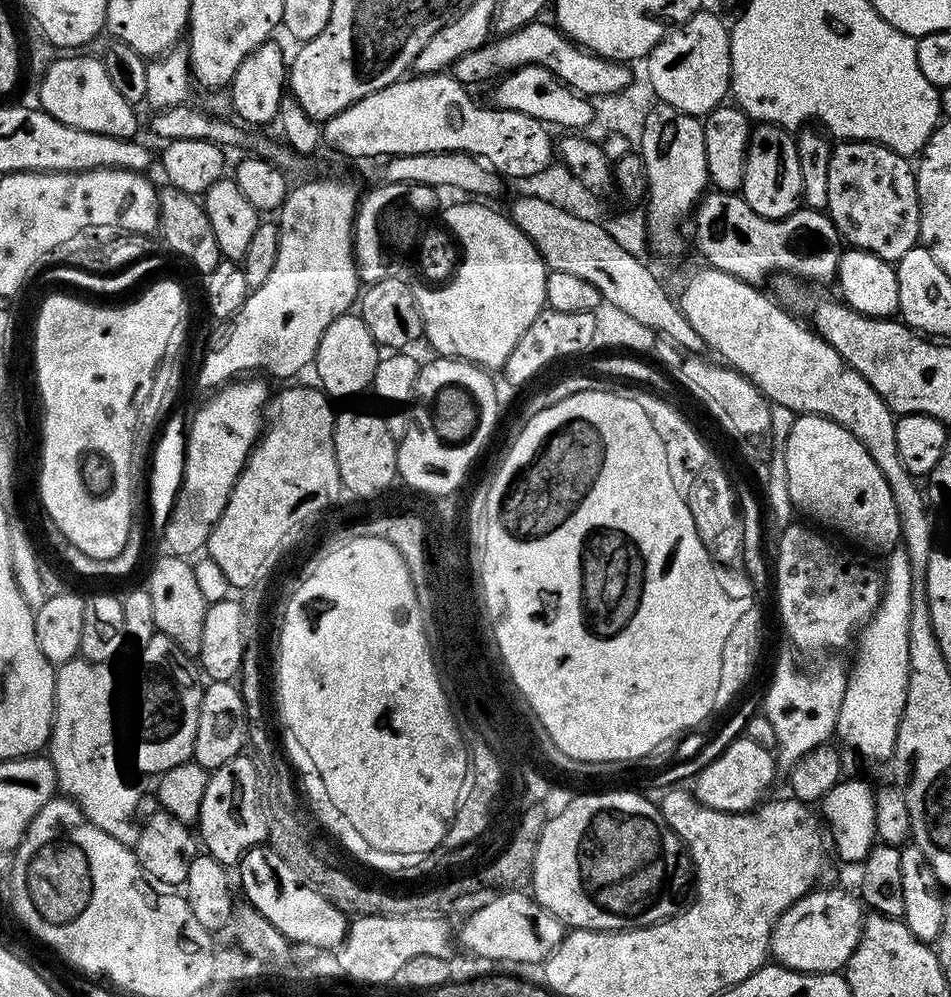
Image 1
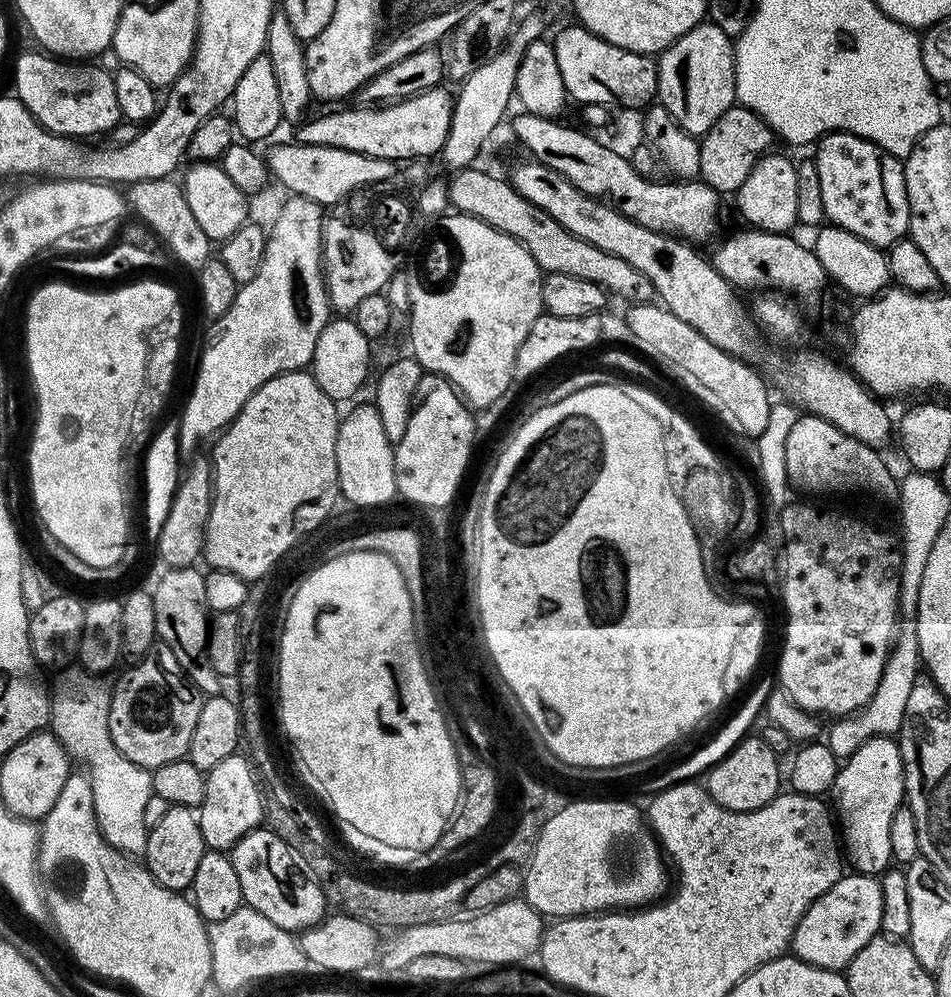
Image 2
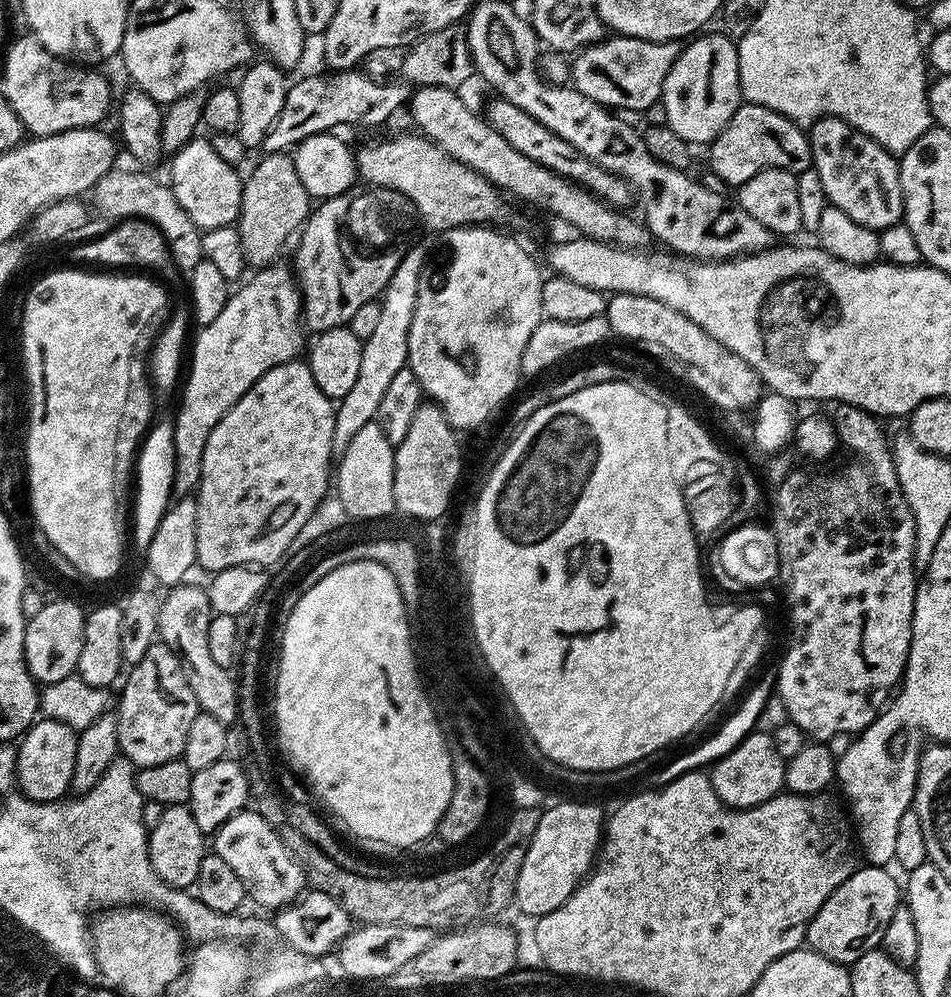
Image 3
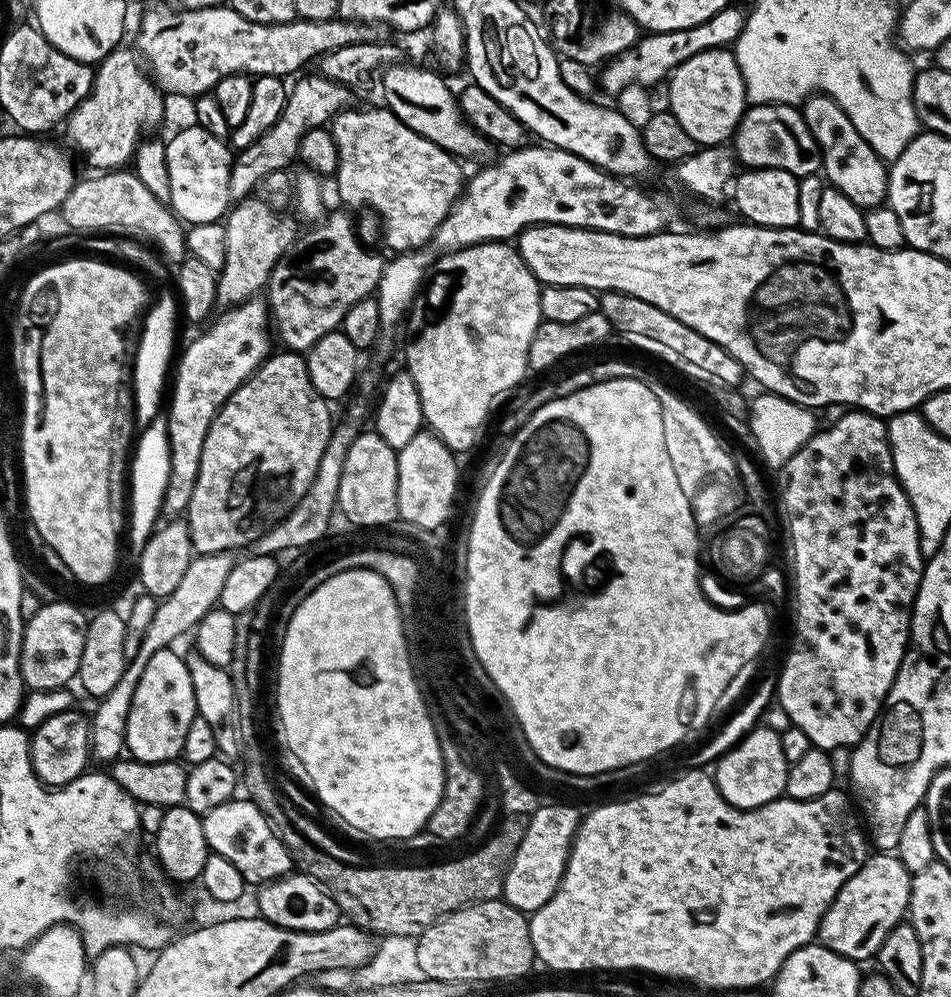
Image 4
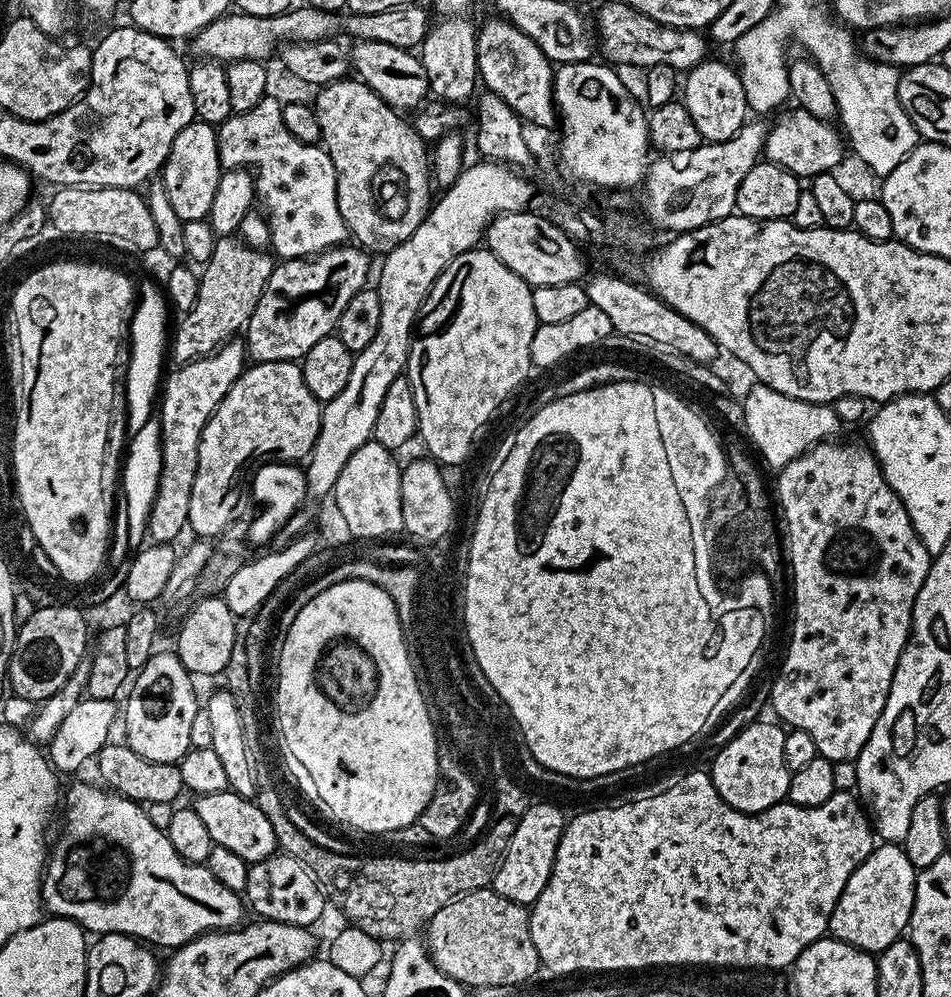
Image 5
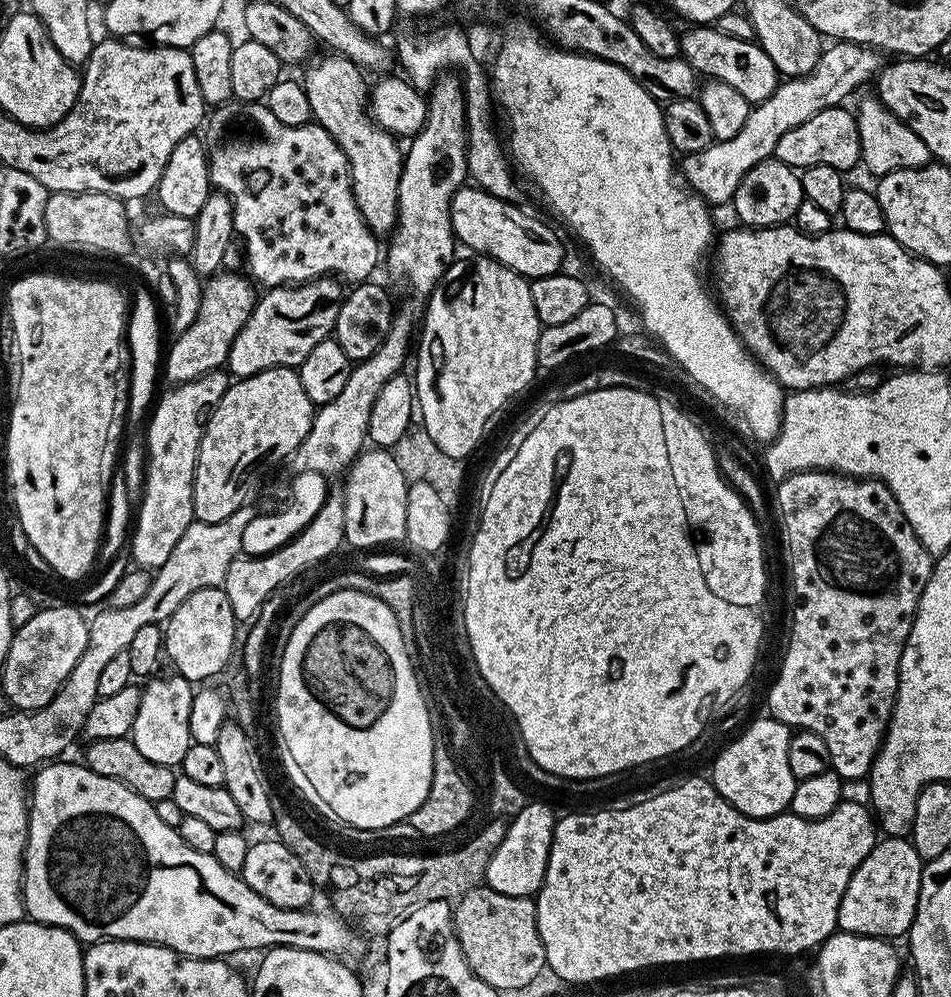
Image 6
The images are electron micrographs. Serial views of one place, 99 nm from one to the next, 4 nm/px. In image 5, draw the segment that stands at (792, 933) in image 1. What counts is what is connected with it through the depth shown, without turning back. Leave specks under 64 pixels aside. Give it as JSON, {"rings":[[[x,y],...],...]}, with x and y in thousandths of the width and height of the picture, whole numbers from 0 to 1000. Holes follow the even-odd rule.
{"rings":[[[930,845],[918,850],[917,856],[901,869],[898,877],[894,877],[894,881],[873,917],[871,935],[874,942],[884,943],[894,949],[906,952],[907,955],[918,957],[924,957],[941,943],[947,942],[952,938],[959,921],[964,874],[965,872],[957,865],[957,861],[953,861],[951,852],[946,847]]]}

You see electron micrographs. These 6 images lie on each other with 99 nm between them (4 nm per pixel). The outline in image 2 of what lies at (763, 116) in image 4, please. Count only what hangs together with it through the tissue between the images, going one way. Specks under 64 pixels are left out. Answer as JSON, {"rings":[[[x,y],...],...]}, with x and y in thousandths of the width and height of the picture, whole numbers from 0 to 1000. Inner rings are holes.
{"rings":[[[772,106],[763,110],[763,114],[759,114],[759,118],[755,118],[755,122],[751,122],[748,130],[736,140],[735,180],[752,193],[773,195],[780,183],[784,183],[796,160],[809,151],[811,140],[814,140],[813,133],[790,108]]]}

